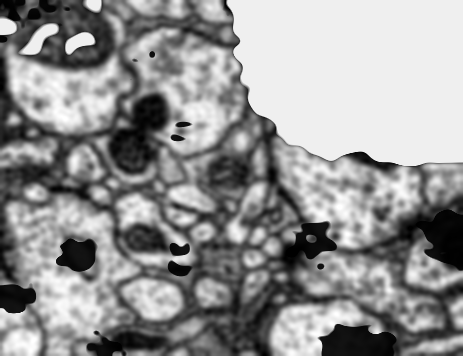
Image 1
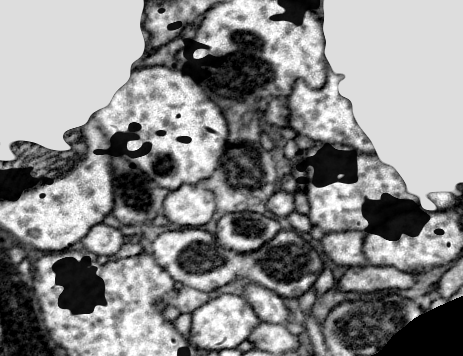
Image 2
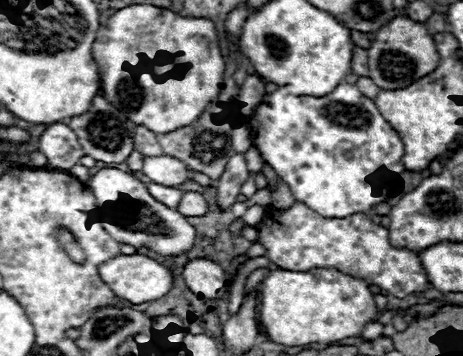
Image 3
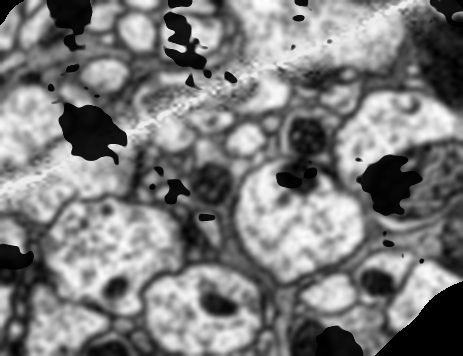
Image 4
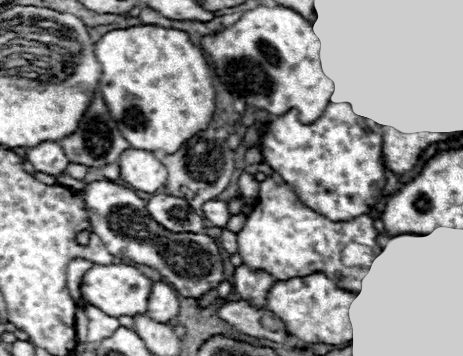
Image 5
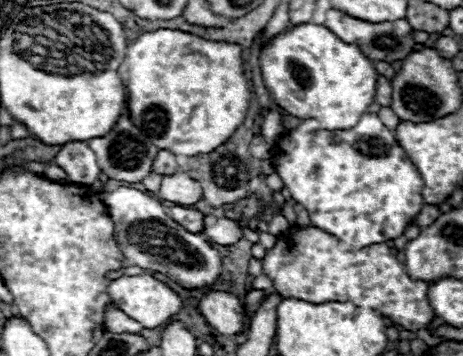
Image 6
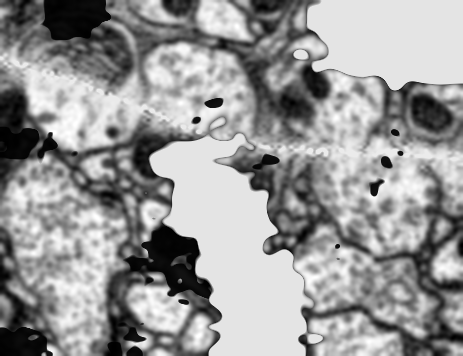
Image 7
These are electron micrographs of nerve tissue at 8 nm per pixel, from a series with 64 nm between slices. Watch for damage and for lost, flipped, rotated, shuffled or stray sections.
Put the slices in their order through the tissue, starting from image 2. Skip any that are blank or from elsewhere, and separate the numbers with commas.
2, 5, 7, 4, 6, 3, 1

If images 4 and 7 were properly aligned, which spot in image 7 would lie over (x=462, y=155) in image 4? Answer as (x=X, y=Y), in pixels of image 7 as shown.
(x=31, y=44)

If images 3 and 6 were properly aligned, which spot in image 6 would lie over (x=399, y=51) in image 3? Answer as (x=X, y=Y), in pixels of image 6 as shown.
(x=424, y=87)

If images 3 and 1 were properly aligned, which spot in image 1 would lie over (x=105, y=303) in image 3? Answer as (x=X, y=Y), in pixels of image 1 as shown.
(x=117, y=323)

